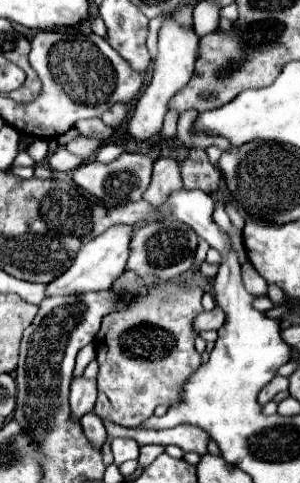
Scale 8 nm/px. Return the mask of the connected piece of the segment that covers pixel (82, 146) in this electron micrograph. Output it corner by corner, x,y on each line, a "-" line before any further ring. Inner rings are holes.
79,137
79,139
73,139
71,143
67,143
67,149
83,159
87,157
93,157
93,153
103,145
103,139
97,139
97,137

